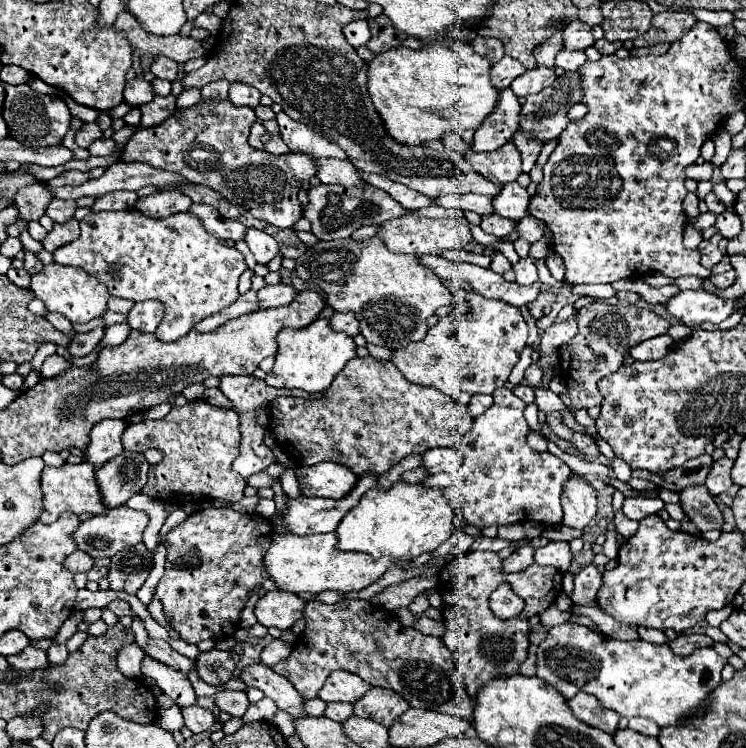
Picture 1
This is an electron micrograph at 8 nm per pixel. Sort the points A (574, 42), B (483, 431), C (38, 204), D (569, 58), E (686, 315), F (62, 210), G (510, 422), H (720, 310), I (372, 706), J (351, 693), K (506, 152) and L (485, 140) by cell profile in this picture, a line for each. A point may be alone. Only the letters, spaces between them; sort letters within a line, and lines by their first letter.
A
B G
C
D
E H
F
I
J
K
L

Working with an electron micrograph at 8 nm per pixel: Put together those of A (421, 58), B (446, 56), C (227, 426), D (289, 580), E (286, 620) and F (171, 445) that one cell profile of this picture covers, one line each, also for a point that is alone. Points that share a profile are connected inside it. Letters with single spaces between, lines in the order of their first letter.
A B
C F
D
E

